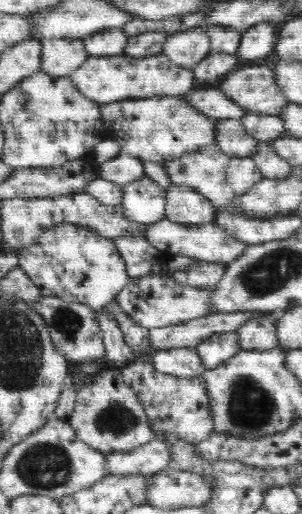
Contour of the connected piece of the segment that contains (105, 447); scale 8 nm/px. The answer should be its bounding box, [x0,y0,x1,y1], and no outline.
[66,368,157,455]

